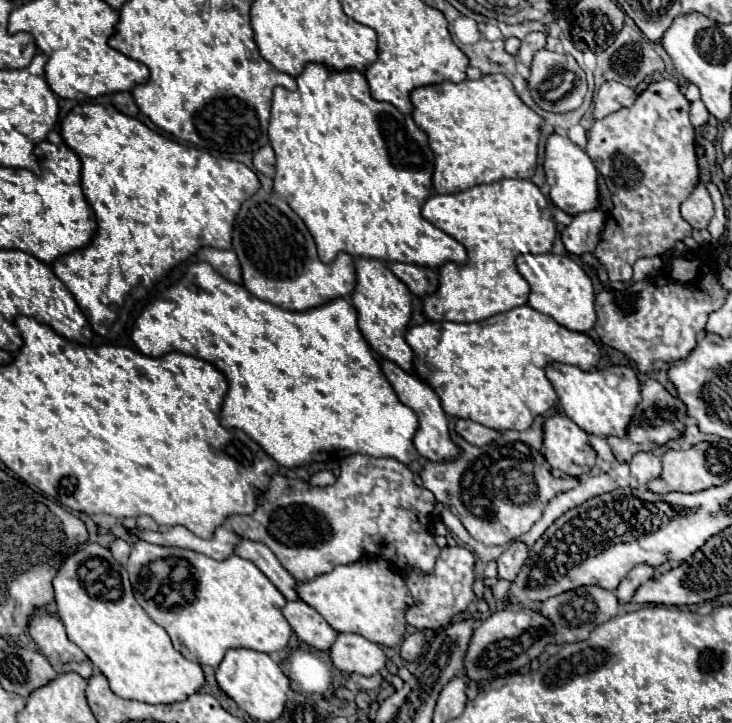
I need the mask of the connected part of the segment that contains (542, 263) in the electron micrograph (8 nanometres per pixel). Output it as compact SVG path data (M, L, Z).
M521 254L515 260L515 266L519 274L529 284L529 296L527 304L547 316L551 316L561 326L575 330L575 332L589 332L595 324L595 292L591 278L585 274L585 270L571 260L569 256L559 254Z

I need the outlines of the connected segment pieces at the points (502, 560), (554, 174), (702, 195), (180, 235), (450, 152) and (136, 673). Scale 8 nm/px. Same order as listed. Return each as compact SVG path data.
M515 540L511 542L505 552L499 556L497 564L499 564L499 578L505 578L505 580L513 580L517 576L517 572L521 570L523 562L527 560L527 544L521 542L521 540Z
M551 134L547 138L543 170L549 184L549 198L555 206L571 216L597 208L597 170L593 166L593 160L569 138L563 138L559 134Z
M699 182L689 198L681 204L681 216L695 228L707 228L711 216L713 216L713 204L707 194L707 188L703 182Z
M111 104L75 106L61 122L61 138L81 160L81 186L97 216L97 232L85 248L63 254L51 268L75 296L81 312L87 312L93 332L111 336L113 330L109 328L113 328L119 318L117 308L123 306L125 296L139 282L161 280L169 268L187 260L199 250L199 246L215 246L221 250L231 248L231 230L239 206L257 192L259 180L245 164L211 156L189 144L167 140Z
M503 74L421 86L411 92L411 104L411 116L427 134L435 156L433 188L437 194L461 192L501 178L533 176L541 118L521 102Z
M97 542L79 544L75 554L71 554L55 574L53 590L57 614L67 630L67 638L105 674L113 694L119 698L171 704L187 698L205 684L201 666L187 660L181 652L175 652L169 634L137 604L127 570L113 558L109 548Z

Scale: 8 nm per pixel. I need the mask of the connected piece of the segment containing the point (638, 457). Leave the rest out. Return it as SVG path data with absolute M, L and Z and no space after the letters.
M637 452L631 462L631 474L639 480L641 486L645 486L651 478L657 478L661 474L661 460L653 452Z

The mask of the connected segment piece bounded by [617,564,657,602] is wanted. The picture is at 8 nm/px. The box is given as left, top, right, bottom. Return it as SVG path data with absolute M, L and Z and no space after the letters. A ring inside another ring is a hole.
M639 564L639 566L635 566L625 578L623 578L623 582L619 584L619 588L617 588L617 598L619 598L619 602L629 602L631 600L631 596L633 596L633 592L643 584L643 582L647 582L649 578L653 578L655 576L655 566L649 566L649 564Z

